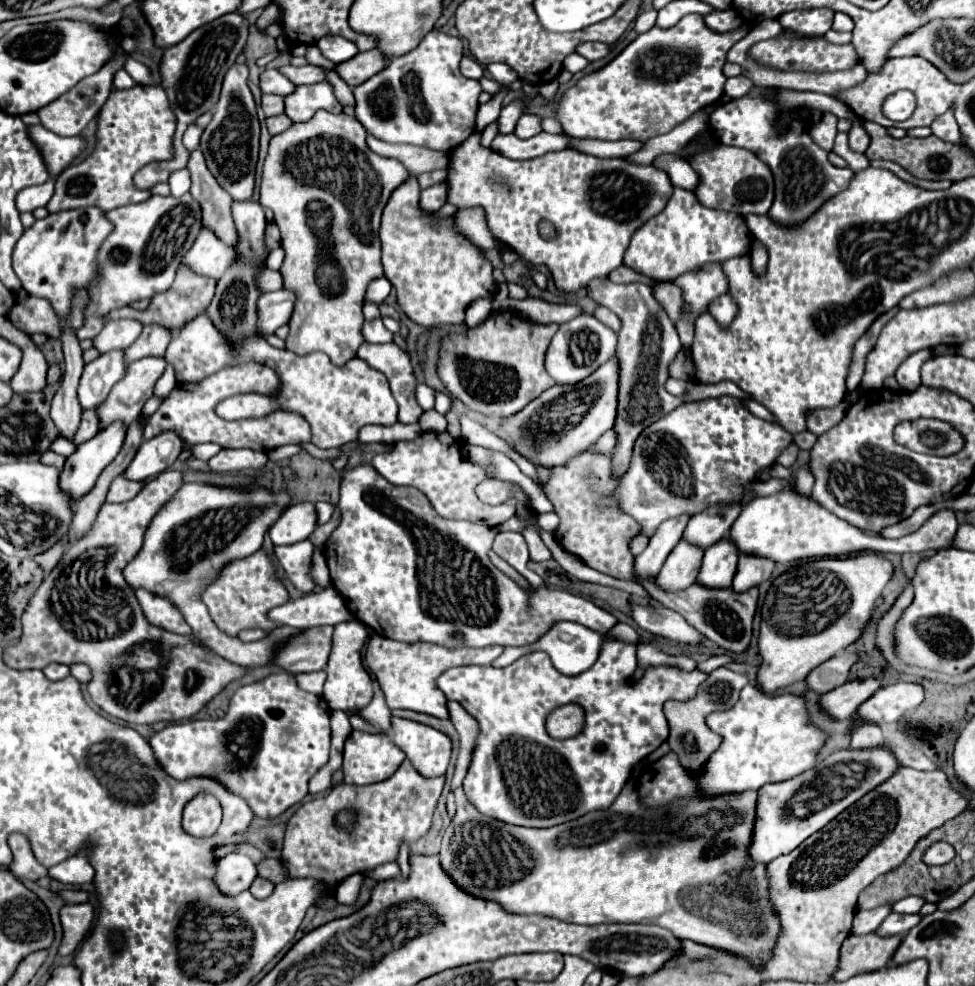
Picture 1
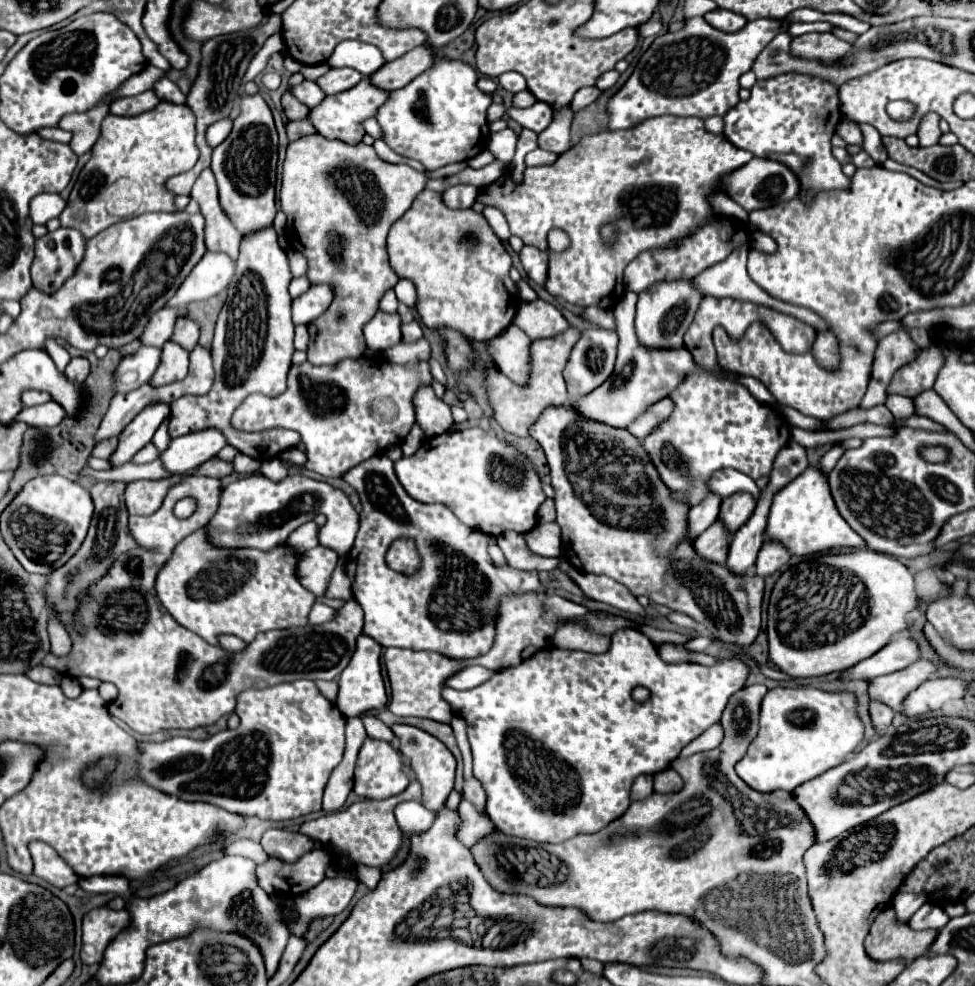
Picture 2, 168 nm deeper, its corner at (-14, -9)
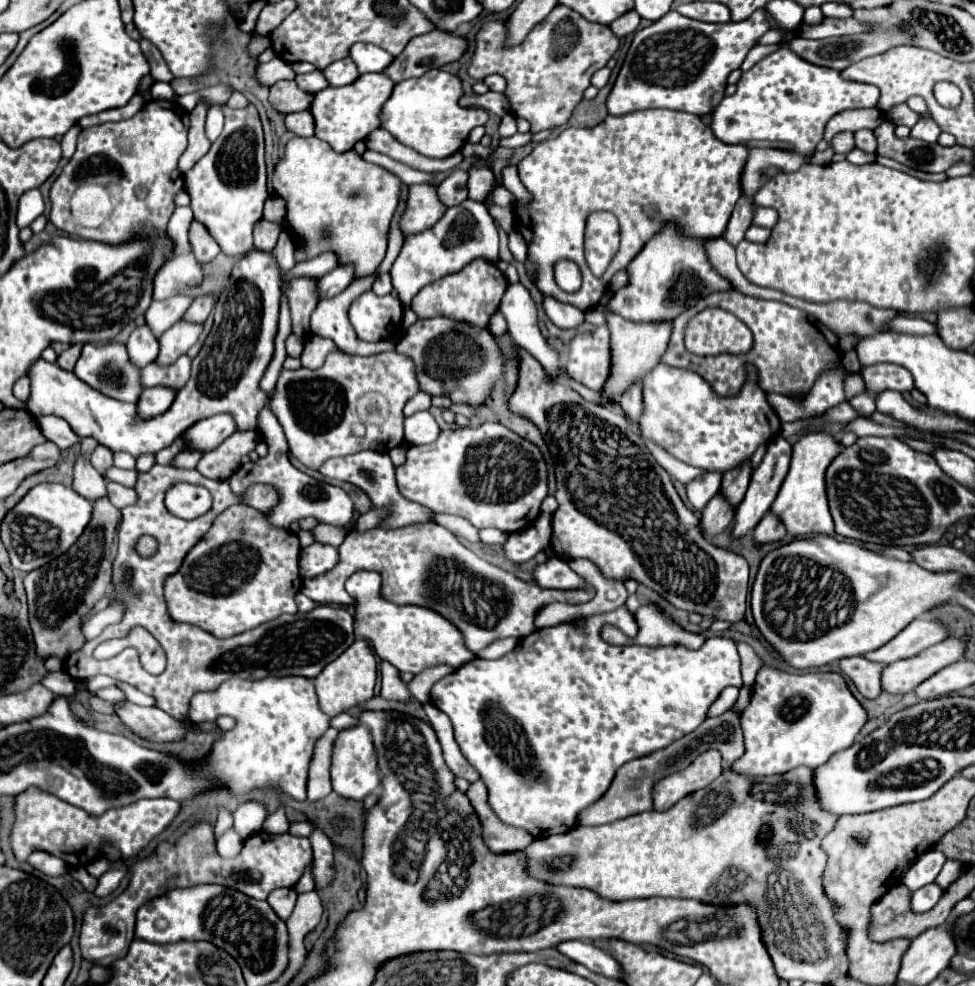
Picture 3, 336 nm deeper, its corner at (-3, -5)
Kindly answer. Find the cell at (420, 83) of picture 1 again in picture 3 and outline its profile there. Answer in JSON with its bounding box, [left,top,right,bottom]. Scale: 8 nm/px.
[381,69,489,159]

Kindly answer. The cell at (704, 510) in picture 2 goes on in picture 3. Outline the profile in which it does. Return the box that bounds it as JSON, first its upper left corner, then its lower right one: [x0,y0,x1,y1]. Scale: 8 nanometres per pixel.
[687,473,721,511]

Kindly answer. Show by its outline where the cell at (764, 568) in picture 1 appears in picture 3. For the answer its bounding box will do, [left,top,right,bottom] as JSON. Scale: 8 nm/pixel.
[753,513,785,545]

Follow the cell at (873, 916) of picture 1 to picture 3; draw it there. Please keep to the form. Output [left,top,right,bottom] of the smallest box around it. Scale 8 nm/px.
[901,851,945,893]

